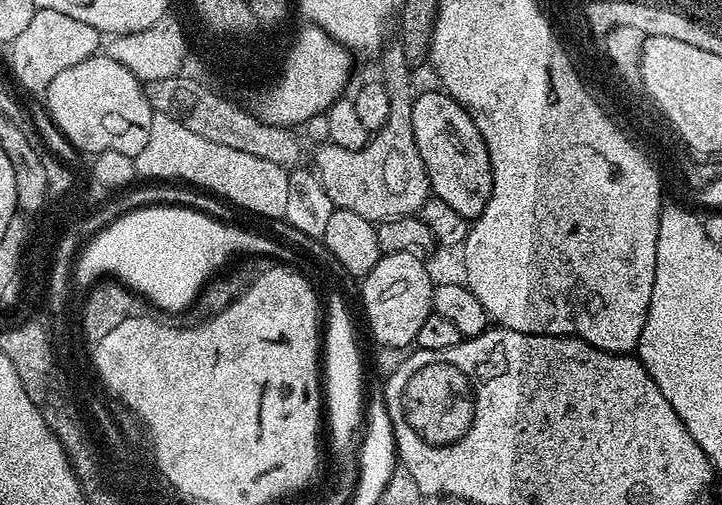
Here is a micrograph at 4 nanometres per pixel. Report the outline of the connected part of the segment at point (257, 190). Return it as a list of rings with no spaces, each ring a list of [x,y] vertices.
[[[153,112],[150,138],[133,160],[137,177],[141,179],[198,186],[264,218],[280,220],[285,214],[289,171],[283,165],[210,142],[166,112]]]

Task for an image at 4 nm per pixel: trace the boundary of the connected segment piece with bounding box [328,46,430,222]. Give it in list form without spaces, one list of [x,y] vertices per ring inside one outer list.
[[[399,46],[388,48],[380,56],[379,79],[390,86],[392,109],[382,130],[375,133],[359,150],[339,149],[332,160],[328,176],[332,179],[331,197],[336,208],[354,210],[373,222],[396,220],[399,216],[416,216],[430,198],[430,177],[418,146],[414,142],[412,111],[417,93],[412,92],[414,70],[406,62]]]

